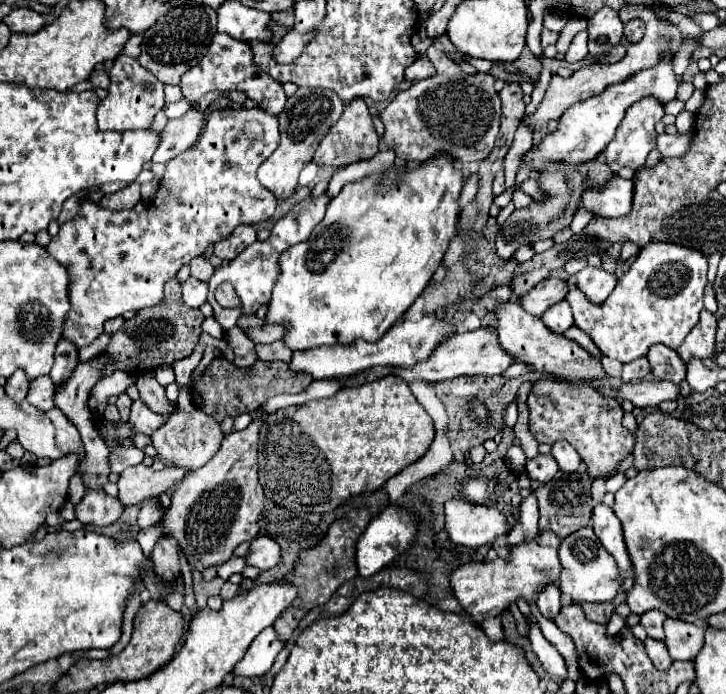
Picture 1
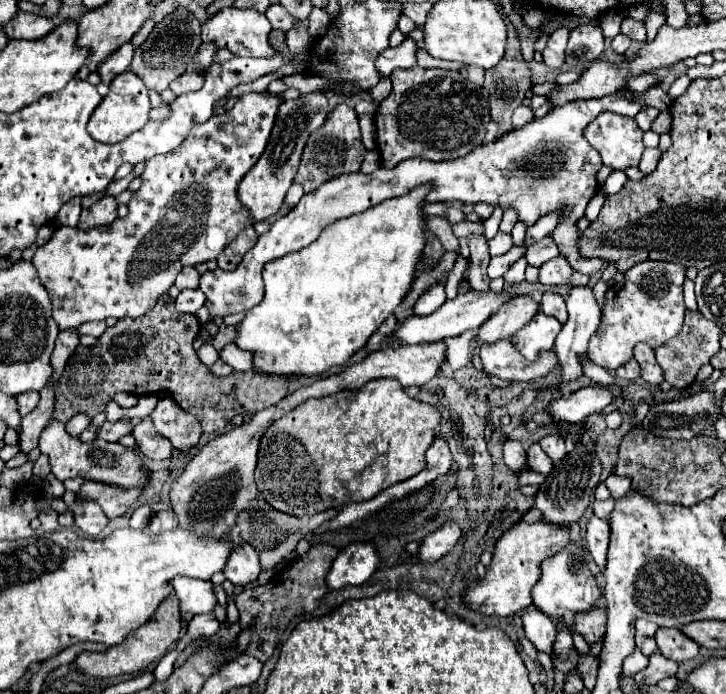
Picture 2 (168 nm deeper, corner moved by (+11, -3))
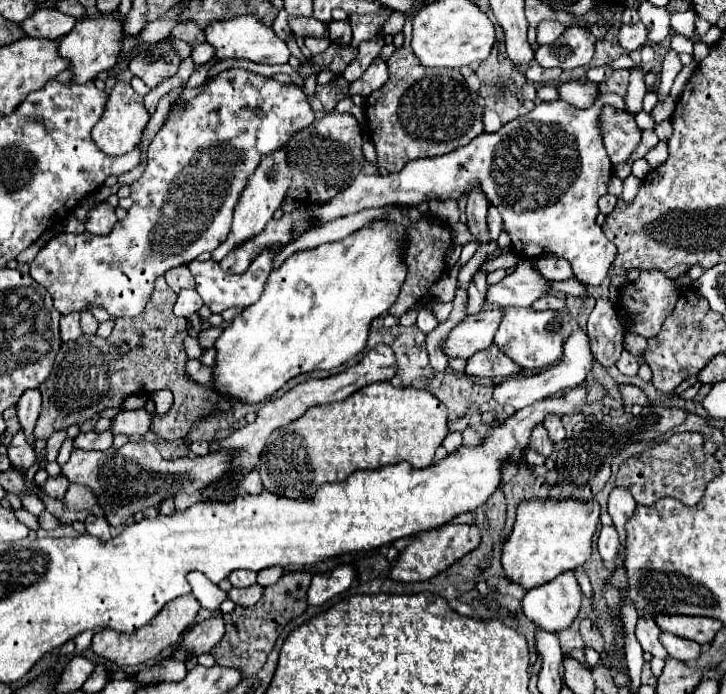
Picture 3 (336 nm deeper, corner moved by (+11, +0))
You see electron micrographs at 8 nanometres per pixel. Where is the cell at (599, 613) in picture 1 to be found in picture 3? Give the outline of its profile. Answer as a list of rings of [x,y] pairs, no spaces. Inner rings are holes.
[[[583,619],[581,621],[581,637],[583,637],[583,641],[585,641],[585,645],[587,647],[593,647],[595,651],[599,651],[599,653],[603,653],[603,645],[605,645],[605,641],[603,641],[603,635],[601,635],[601,631],[597,629],[597,625],[591,621],[591,619]]]

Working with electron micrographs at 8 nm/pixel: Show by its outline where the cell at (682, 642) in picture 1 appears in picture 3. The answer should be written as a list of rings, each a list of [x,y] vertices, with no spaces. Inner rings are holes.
[[[661,633],[659,639],[661,639],[661,645],[667,649],[667,653],[679,661],[691,661],[701,655],[701,645],[689,639],[681,639],[673,633]]]

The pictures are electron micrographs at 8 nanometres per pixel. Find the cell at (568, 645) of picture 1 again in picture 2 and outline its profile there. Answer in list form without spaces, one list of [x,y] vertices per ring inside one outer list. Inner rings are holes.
[[[565,624],[565,628],[561,628],[559,632],[557,632],[557,640],[555,640],[555,656],[561,656],[561,658],[565,658],[565,654],[569,652],[569,648],[573,646],[573,632],[571,632],[571,628]]]

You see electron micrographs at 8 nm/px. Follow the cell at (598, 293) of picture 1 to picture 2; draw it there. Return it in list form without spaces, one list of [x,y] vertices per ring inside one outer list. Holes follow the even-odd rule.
[[[587,286],[571,288],[571,294],[565,300],[567,300],[567,310],[569,310],[569,320],[565,322],[563,330],[559,332],[553,350],[555,350],[555,354],[559,358],[559,366],[561,366],[561,382],[573,382],[573,380],[579,380],[583,376],[583,364],[581,362],[585,358],[589,358],[587,346],[589,346],[589,340],[601,322],[601,310],[595,302],[591,288],[587,288]]]

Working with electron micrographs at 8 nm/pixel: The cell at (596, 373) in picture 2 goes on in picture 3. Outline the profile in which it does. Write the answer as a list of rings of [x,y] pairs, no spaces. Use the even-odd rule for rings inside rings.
[[[621,383],[619,385],[619,393],[621,393],[621,399],[623,399],[623,403],[625,405],[647,405],[647,397],[645,397],[645,393],[639,389],[639,387],[635,387],[635,385],[625,385],[625,383]]]

